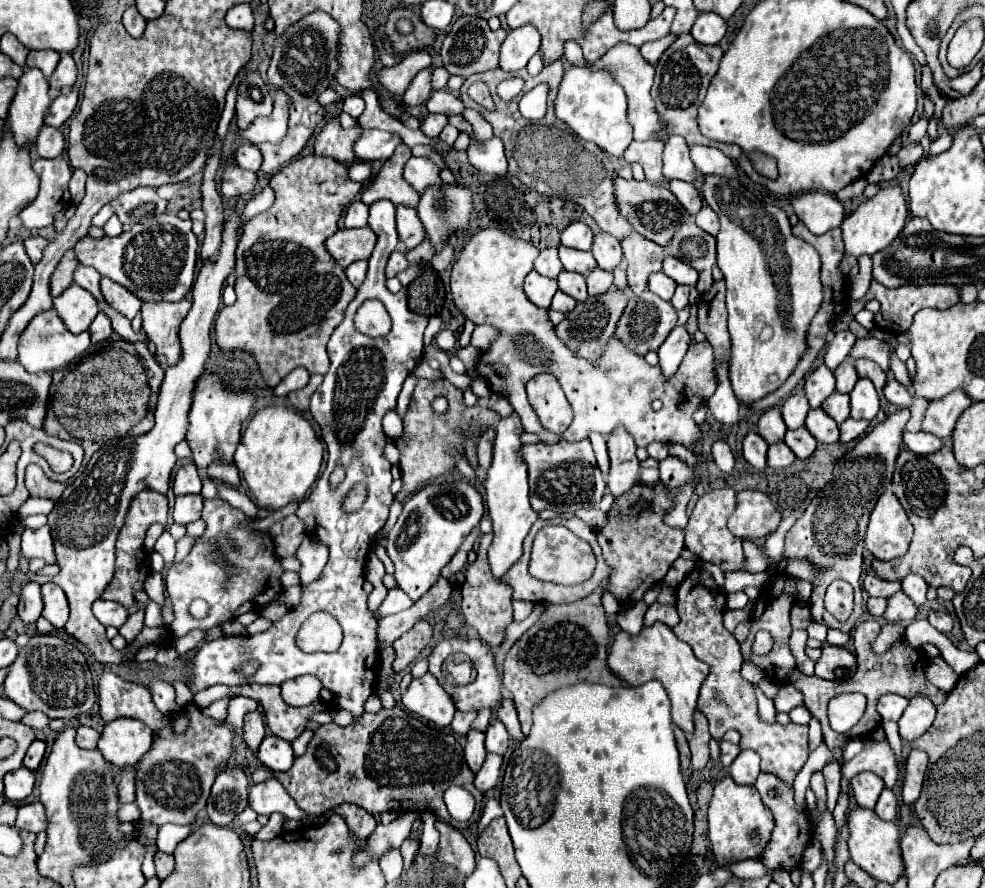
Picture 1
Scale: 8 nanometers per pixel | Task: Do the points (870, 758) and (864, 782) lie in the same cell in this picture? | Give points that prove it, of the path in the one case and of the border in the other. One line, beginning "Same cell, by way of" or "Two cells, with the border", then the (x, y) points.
Two cells, with the border (850, 780), (853, 777), (856, 777), (857, 773), (871, 772), (881, 777), (881, 779), (885, 782), (886, 788)

